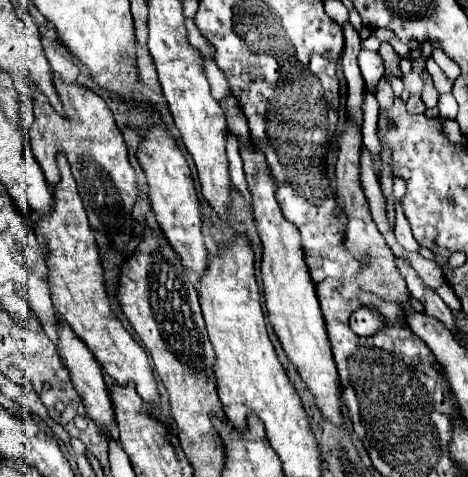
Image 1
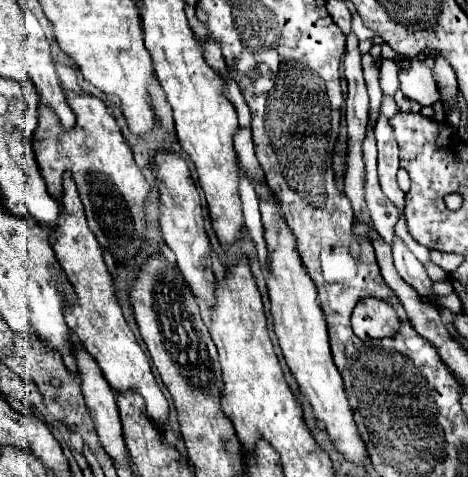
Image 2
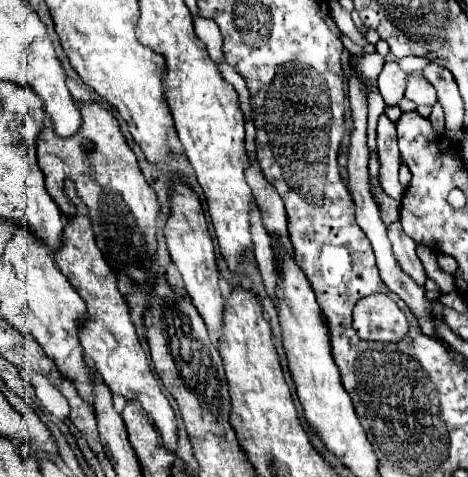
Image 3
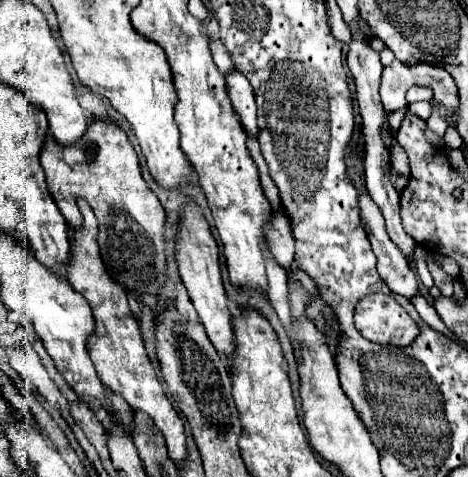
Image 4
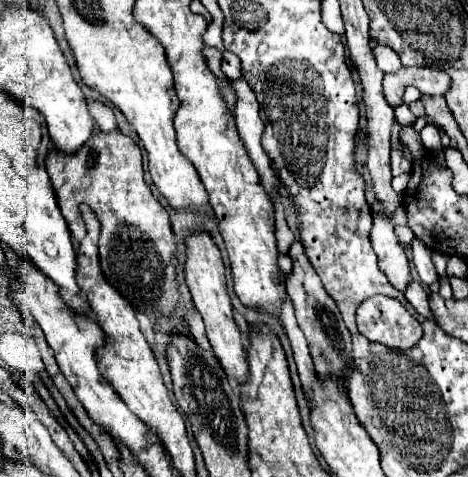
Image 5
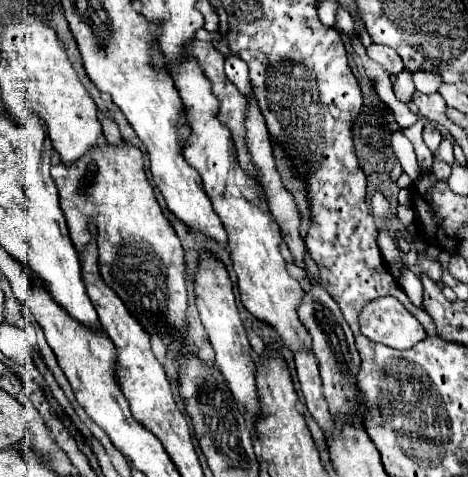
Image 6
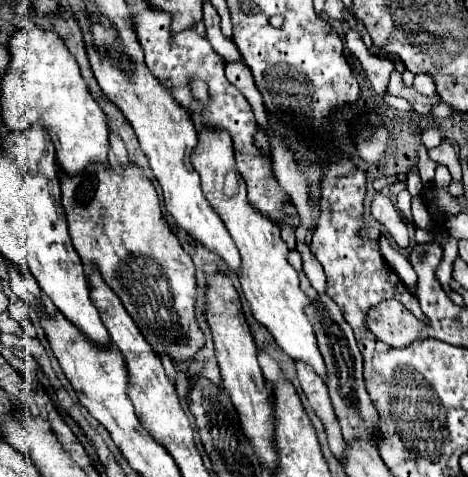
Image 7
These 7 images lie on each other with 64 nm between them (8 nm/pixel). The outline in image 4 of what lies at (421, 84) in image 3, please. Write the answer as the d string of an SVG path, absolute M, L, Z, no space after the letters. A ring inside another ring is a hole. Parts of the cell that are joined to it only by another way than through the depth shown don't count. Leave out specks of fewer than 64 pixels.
M413 86L406 94L406 102L408 102L408 104L424 100L428 100L428 102L432 100L432 92L426 90L424 87Z

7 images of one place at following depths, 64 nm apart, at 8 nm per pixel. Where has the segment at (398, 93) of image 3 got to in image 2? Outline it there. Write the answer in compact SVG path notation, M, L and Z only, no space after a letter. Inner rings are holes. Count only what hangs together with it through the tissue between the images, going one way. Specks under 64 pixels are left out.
M384 60L380 68L380 88L384 96L392 96L400 90L400 78L398 78L398 66L394 60Z

